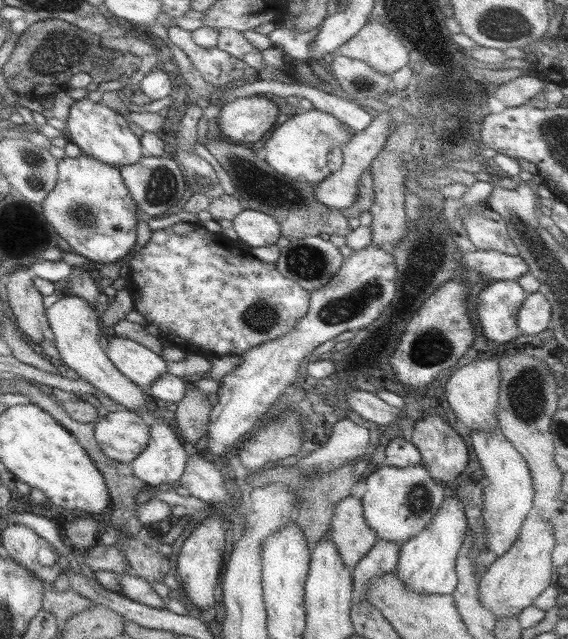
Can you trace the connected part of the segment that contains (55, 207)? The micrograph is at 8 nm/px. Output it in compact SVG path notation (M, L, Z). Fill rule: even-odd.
M84 156L72 159L65 157L57 163L58 179L54 189L48 193L41 206L46 221L54 227L59 237L66 240L74 254L82 255L94 263L112 263L133 251L136 245L138 203L126 189L120 168L106 165L102 161Z

